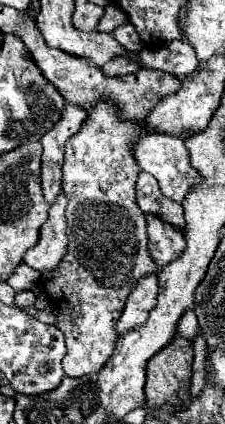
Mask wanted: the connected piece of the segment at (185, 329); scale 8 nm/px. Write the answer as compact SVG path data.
M191 309L183 313L177 331L179 331L179 335L185 335L183 339L189 339L189 341L193 341L193 339L197 337L197 333L199 333L199 325L197 325L197 317L195 317L195 313L193 313Z

